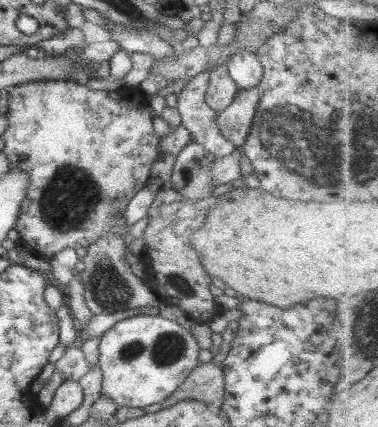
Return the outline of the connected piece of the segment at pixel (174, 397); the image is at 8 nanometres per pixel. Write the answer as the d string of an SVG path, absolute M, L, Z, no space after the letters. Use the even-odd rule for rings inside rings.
M213 363L200 364L187 377L184 383L169 398L163 401L163 407L169 408L181 401L195 400L204 405L215 405L221 409L224 402L224 372Z

